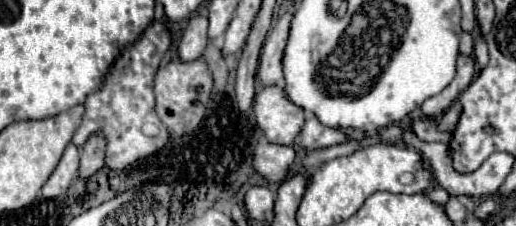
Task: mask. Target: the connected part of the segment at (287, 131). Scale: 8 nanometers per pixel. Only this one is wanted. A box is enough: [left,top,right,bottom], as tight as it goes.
[254,85,304,145]

